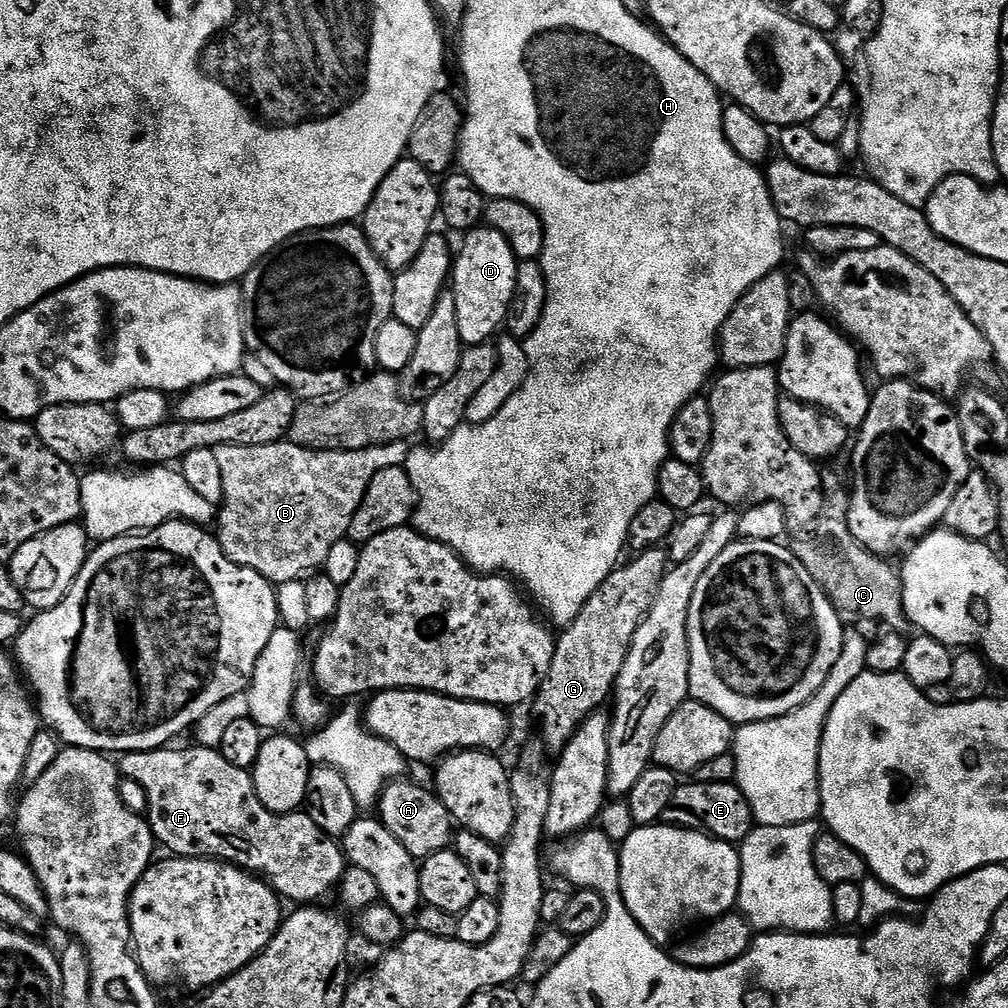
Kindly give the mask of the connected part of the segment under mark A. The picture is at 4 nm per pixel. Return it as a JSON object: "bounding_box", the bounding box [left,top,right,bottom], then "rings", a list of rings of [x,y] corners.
{"bounding_box":[378,778,454,862],"rings":[[[401,778],[392,781],[380,794],[378,809],[380,823],[410,850],[410,854],[416,857],[417,861],[423,862],[428,857],[445,851],[454,840],[454,821],[450,810],[436,795],[431,787],[423,788],[420,784],[411,784],[408,778]]]}

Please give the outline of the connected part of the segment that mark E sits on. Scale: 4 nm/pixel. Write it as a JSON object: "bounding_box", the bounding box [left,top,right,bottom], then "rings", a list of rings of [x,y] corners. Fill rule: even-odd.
{"bounding_box":[663,783,754,846],"rings":[[[681,783],[676,789],[670,806],[666,806],[663,823],[671,824],[674,828],[689,828],[695,832],[704,832],[708,836],[715,836],[717,840],[724,840],[733,846],[743,844],[754,827],[750,802],[735,783]]]}

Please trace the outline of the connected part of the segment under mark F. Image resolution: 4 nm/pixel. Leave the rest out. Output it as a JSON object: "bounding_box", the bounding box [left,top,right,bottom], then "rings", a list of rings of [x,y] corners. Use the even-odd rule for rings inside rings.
{"bounding_box":[118,746,346,906],"rings":[[[165,746],[163,748],[155,748],[153,752],[126,752],[118,760],[121,777],[125,780],[133,780],[139,786],[142,786],[142,790],[145,791],[146,802],[148,803],[146,819],[148,825],[152,828],[152,834],[156,838],[157,845],[164,847],[165,844],[172,851],[169,853],[176,858],[211,858],[237,865],[243,868],[245,872],[253,873],[267,880],[272,885],[272,889],[283,897],[285,901],[297,900],[295,903],[300,906],[315,905],[317,902],[323,901],[320,900],[323,896],[328,896],[331,892],[335,893],[337,891],[338,885],[344,879],[346,871],[344,849],[333,837],[328,836],[322,830],[318,830],[314,818],[310,818],[307,811],[271,812],[262,802],[262,798],[258,798],[256,787],[252,781],[252,773],[249,769],[239,768],[230,762],[226,762],[226,758],[222,758],[220,751],[214,748],[202,748],[199,746],[191,746],[192,748],[176,747]]]}

